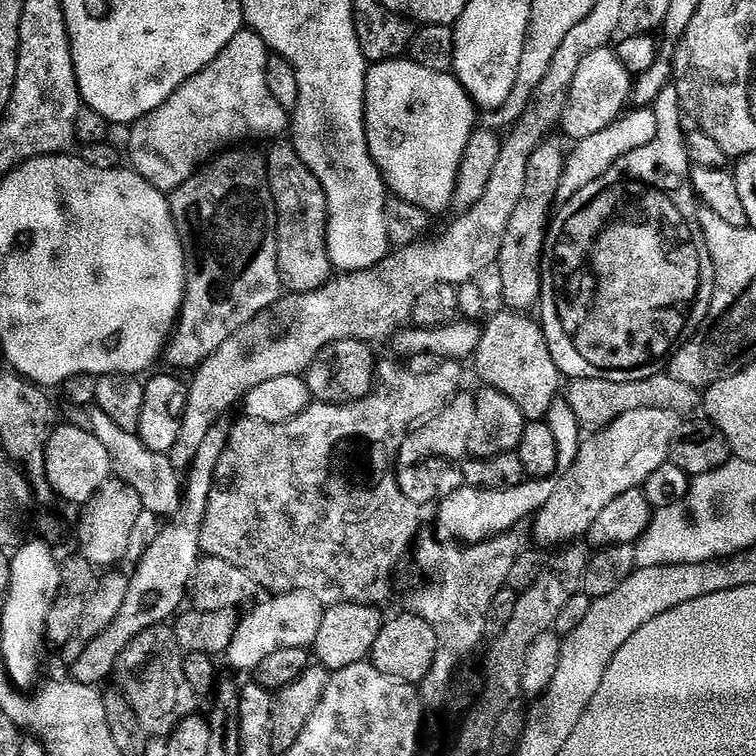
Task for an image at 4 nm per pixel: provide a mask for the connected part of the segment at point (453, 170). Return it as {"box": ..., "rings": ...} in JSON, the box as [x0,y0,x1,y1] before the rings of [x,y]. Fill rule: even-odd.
{"box":[364,58,478,214],"rings":[[[407,58],[383,60],[368,69],[364,129],[372,161],[378,166],[391,195],[406,198],[406,202],[414,202],[414,206],[422,206],[422,210],[439,214],[444,207],[452,204],[464,151],[478,128],[476,115],[476,105],[451,71],[429,68],[426,64],[417,64],[415,60]]]}

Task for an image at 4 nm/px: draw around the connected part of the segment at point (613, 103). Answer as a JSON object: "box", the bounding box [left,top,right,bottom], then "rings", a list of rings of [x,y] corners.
{"box":[559,47,633,141],"rings":[[[611,47],[586,54],[586,58],[582,58],[578,65],[578,74],[574,74],[574,86],[570,86],[570,98],[559,123],[559,127],[564,128],[563,135],[571,141],[588,140],[591,136],[604,134],[599,132],[606,131],[612,123],[615,125],[621,119],[619,116],[623,114],[624,107],[629,107],[633,83],[632,73],[626,70],[626,66],[622,66],[618,54]]]}

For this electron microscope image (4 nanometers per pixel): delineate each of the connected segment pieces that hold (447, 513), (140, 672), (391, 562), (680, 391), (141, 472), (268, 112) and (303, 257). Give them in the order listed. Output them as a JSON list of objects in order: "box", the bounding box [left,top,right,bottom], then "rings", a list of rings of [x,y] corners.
[{"box":[436,473,561,545],"rings":[[[556,473],[546,479],[525,479],[518,486],[506,487],[502,490],[482,490],[462,484],[455,487],[445,496],[438,510],[438,526],[436,533],[445,542],[459,542],[465,545],[480,544],[496,536],[513,531],[518,523],[526,518],[531,519],[540,512],[542,506],[550,500],[557,488],[561,475]]]},{"box":[118,624,198,738],"rings":[[[159,624],[138,634],[138,638],[134,638],[134,642],[122,650],[118,668],[119,676],[121,675],[119,691],[124,693],[126,702],[130,702],[134,714],[138,714],[145,733],[167,738],[179,726],[180,721],[187,716],[197,715],[198,697],[190,688],[190,683],[186,682],[182,649],[175,627]]]},{"box":[200,358,464,606],"rings":[[[396,358],[392,360],[381,359],[376,366],[376,374],[374,377],[374,383],[372,385],[372,392],[366,398],[356,400],[353,404],[322,404],[319,402],[313,402],[308,405],[308,409],[301,414],[298,418],[294,418],[290,422],[285,424],[271,424],[270,422],[258,422],[257,420],[249,420],[247,418],[240,418],[237,424],[231,425],[228,433],[228,441],[226,446],[222,450],[222,458],[218,458],[216,463],[216,473],[214,474],[214,482],[212,483],[212,489],[210,490],[210,498],[208,499],[208,505],[206,506],[206,518],[202,522],[202,534],[200,535],[200,550],[203,555],[213,556],[214,558],[222,558],[222,562],[230,562],[234,566],[238,566],[238,570],[246,570],[246,574],[250,574],[250,578],[254,578],[257,585],[261,589],[266,590],[265,593],[277,594],[290,591],[308,591],[321,601],[324,606],[333,604],[368,604],[380,606],[384,599],[392,592],[392,571],[399,566],[404,560],[404,555],[409,555],[410,549],[413,547],[414,541],[418,535],[418,527],[416,528],[416,512],[418,512],[418,505],[414,502],[410,502],[410,498],[406,498],[406,494],[402,494],[402,490],[396,482],[394,475],[394,467],[398,460],[398,453],[402,445],[404,445],[404,438],[412,431],[413,428],[417,427],[421,422],[433,417],[437,412],[440,411],[444,405],[449,404],[450,401],[456,397],[457,392],[461,391],[462,385],[460,384],[464,380],[464,372],[462,369],[461,361],[459,360],[446,360],[443,358],[437,359],[429,368],[403,368],[401,361]]]},{"box":[566,371,702,430],"rings":[[[663,371],[657,376],[642,378],[638,382],[606,382],[606,378],[568,380],[566,399],[571,404],[581,429],[599,430],[610,426],[610,422],[622,418],[622,414],[630,414],[630,410],[653,408],[677,414],[692,412],[695,408],[701,407],[702,392],[694,386],[686,386],[686,382],[678,382],[678,378]]]},{"box":[70,406,182,518],"rings":[[[80,406],[76,413],[70,416],[71,423],[77,428],[85,428],[102,446],[106,446],[106,454],[112,459],[112,471],[115,479],[129,484],[140,495],[144,511],[152,511],[158,518],[171,518],[180,509],[182,495],[182,476],[172,464],[171,455],[155,452],[146,447],[134,432],[122,430],[101,408],[95,406]]]},{"box":[126,32,290,194],"rings":[[[239,32],[226,46],[226,50],[222,50],[222,54],[218,54],[218,58],[210,62],[210,66],[194,74],[194,78],[187,80],[178,90],[174,90],[174,94],[170,94],[170,98],[162,106],[158,106],[158,110],[131,125],[132,137],[126,149],[127,155],[132,155],[131,167],[142,178],[149,180],[158,191],[171,194],[181,188],[201,165],[213,159],[222,146],[247,141],[244,140],[247,136],[283,137],[290,128],[290,112],[280,105],[278,98],[274,98],[270,86],[266,86],[266,62],[269,55],[263,38],[257,32]]]},{"box":[267,138,333,294],"rings":[[[280,138],[272,149],[267,149],[268,185],[272,200],[276,204],[276,241],[278,242],[278,266],[283,291],[288,294],[316,292],[323,284],[333,279],[332,259],[328,257],[328,199],[315,174],[308,169],[306,162],[298,154],[291,139]]]}]

